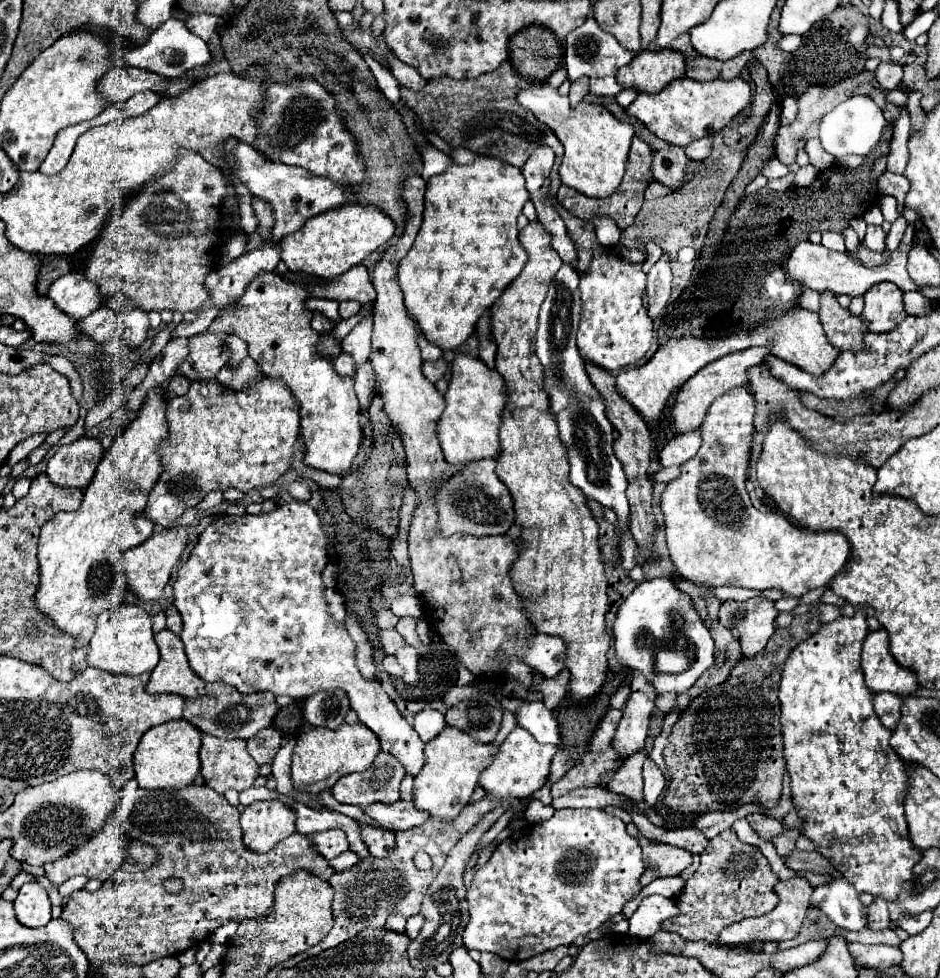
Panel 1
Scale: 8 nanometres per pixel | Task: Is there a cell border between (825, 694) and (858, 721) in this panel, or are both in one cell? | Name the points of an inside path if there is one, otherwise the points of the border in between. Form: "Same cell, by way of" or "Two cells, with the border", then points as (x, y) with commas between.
Same cell, by way of (836, 694), (855, 714)

